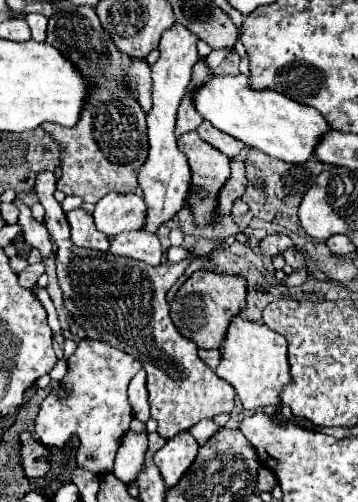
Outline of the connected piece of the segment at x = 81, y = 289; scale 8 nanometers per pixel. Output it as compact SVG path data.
M41 172L35 182L35 192L47 212L45 226L57 246L56 274L63 290L65 308L73 316L75 324L89 332L89 338L103 340L141 358L143 370L147 372L151 418L159 424L159 436L173 438L203 418L231 412L235 398L233 386L219 378L215 370L197 356L199 348L191 338L181 336L169 316L169 304L165 300L169 288L183 276L193 258L181 262L167 260L161 266L149 266L111 252L76 247L69 238L67 216L53 196L55 182L53 172Z

